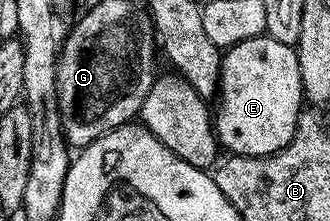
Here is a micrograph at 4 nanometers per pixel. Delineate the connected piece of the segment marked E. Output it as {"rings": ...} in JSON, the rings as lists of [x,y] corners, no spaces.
{"rings":[[[257,35],[254,39],[240,41],[235,47],[229,48],[222,57],[222,82],[220,84],[220,100],[222,108],[216,111],[216,130],[219,144],[223,148],[227,147],[230,155],[268,155],[278,151],[282,147],[287,147],[294,136],[294,127],[298,123],[298,117],[304,110],[304,92],[302,89],[302,78],[300,77],[300,65],[298,64],[298,52],[289,43],[281,43],[270,38],[269,35]]]}

